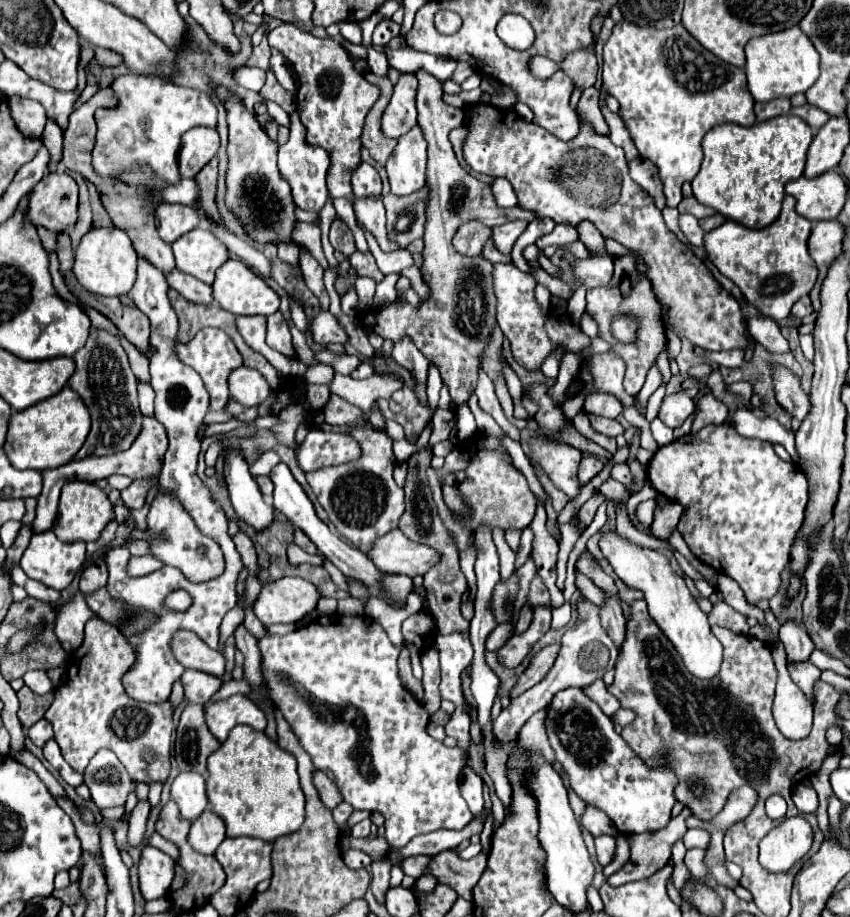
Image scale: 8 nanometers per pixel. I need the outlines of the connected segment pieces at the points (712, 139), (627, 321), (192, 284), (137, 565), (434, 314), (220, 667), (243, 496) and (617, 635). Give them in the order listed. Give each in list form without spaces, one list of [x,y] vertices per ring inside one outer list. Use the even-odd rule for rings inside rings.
[[[780,116],[754,126],[720,124],[704,138],[702,168],[692,180],[694,196],[746,228],[766,228],[782,206],[784,186],[804,174],[812,128],[798,116]]]
[[[620,316],[614,318],[612,322],[612,332],[618,340],[622,342],[632,342],[636,338],[636,322],[630,316]]]
[[[178,268],[170,270],[166,274],[166,282],[170,288],[174,288],[178,294],[182,294],[186,300],[196,302],[196,304],[210,304],[212,298],[212,290],[208,284],[196,280],[194,276],[188,276],[184,272],[180,272]]]
[[[132,556],[130,562],[128,562],[128,574],[146,576],[146,574],[150,574],[154,570],[160,570],[162,566],[164,566],[164,562],[158,560],[156,556],[140,556],[140,558]]]
[[[418,70],[416,78],[420,82],[418,86],[418,94],[416,94],[416,108],[418,108],[418,126],[422,128],[424,140],[428,142],[428,204],[426,204],[426,232],[424,232],[424,264],[420,268],[422,272],[422,280],[428,286],[428,298],[420,302],[420,306],[412,306],[410,302],[398,304],[392,302],[386,308],[370,308],[366,310],[360,318],[362,324],[372,328],[378,336],[392,340],[394,344],[398,340],[402,340],[404,336],[408,336],[416,348],[440,370],[442,382],[448,386],[448,392],[452,396],[452,400],[456,402],[456,406],[462,406],[468,402],[468,398],[472,396],[472,392],[476,390],[476,382],[478,382],[478,370],[480,370],[480,358],[484,356],[490,340],[492,340],[492,332],[496,328],[496,296],[494,296],[494,288],[492,288],[492,262],[486,260],[484,256],[476,256],[476,258],[468,258],[462,256],[460,252],[454,250],[452,246],[452,238],[456,234],[456,230],[460,228],[460,224],[470,222],[470,220],[480,220],[484,224],[496,226],[496,224],[504,224],[508,220],[534,220],[536,214],[532,212],[524,212],[520,210],[520,206],[514,208],[498,208],[494,194],[492,194],[492,186],[484,184],[480,180],[476,180],[474,176],[470,176],[466,170],[460,168],[452,144],[448,140],[448,132],[452,128],[458,128],[464,124],[464,114],[460,108],[452,108],[448,104],[444,104],[442,100],[442,84],[428,74],[426,70]]]
[[[176,632],[172,638],[172,652],[186,668],[202,670],[212,676],[224,676],[224,656],[218,650],[204,646],[204,642],[192,632]]]
[[[228,452],[224,458],[224,480],[232,506],[240,520],[256,530],[266,528],[274,520],[274,510],[262,500],[262,492],[252,478],[246,460],[238,452]]]
[[[608,596],[606,606],[602,606],[600,612],[602,612],[604,628],[608,630],[612,642],[616,644],[616,648],[618,648],[618,652],[620,652],[620,650],[622,650],[624,636],[626,636],[626,620],[624,620],[624,614],[622,614],[622,610],[620,610],[620,600]]]

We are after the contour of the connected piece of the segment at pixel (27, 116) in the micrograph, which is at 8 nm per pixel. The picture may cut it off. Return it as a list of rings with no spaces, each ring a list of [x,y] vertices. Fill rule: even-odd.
[[[10,98],[10,110],[16,126],[28,138],[40,138],[46,126],[46,112],[40,102],[32,102],[26,98]]]

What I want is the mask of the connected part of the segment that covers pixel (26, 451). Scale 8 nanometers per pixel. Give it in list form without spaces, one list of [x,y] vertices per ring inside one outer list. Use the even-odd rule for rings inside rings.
[[[66,384],[56,396],[44,402],[38,402],[28,410],[20,410],[12,414],[4,450],[12,466],[16,468],[22,468],[22,470],[56,468],[56,466],[62,466],[64,462],[70,462],[76,456],[76,452],[82,448],[90,432],[90,424],[92,420],[84,400]]]

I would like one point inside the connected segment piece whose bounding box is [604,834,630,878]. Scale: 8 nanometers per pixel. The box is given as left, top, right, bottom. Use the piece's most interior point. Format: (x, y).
(623, 849)

